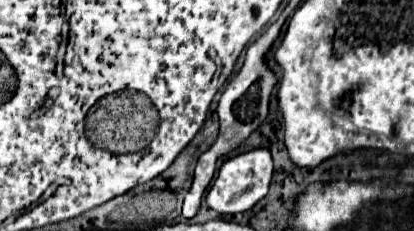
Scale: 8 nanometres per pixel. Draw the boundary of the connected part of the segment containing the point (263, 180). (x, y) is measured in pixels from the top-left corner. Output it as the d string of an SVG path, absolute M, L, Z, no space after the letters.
M259 148L259 150L239 154L221 166L221 170L207 194L207 204L209 204L209 208L213 208L219 214L247 212L269 192L271 176L273 176L273 160L271 160L269 150Z

